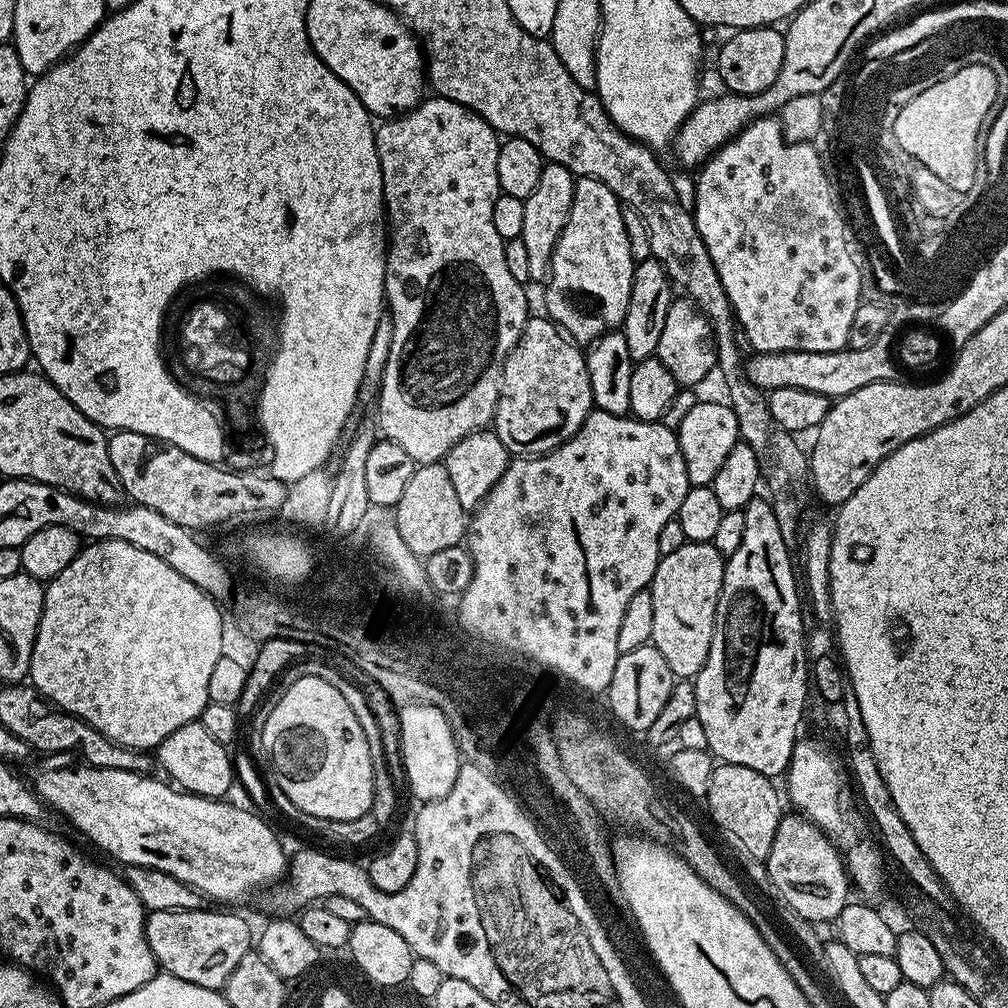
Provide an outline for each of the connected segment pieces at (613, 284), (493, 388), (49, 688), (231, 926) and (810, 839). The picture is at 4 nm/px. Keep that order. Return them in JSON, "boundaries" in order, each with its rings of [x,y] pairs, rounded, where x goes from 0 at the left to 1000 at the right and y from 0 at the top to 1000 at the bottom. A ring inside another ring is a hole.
{"boundaries":[[[[580,175],[574,176],[569,188],[565,216],[550,244],[548,263],[544,266],[544,277],[539,283],[544,316],[559,325],[575,343],[586,342],[602,329],[612,328],[618,322],[625,304],[625,286],[629,280],[631,264],[632,259],[628,258],[625,248],[625,236],[621,236],[615,198],[597,181]]],[[[430,94],[429,99],[426,97],[418,98],[413,106],[408,107],[405,111],[400,112],[392,117],[385,117],[380,120],[381,124],[373,127],[373,148],[375,149],[375,161],[379,169],[379,185],[381,186],[381,205],[383,207],[383,222],[387,227],[387,237],[385,240],[385,259],[383,260],[383,272],[381,273],[381,297],[383,299],[383,310],[390,317],[390,331],[387,335],[386,353],[383,355],[381,374],[377,380],[375,390],[375,398],[377,397],[377,417],[375,416],[375,425],[379,430],[380,436],[395,438],[395,442],[399,442],[399,446],[403,446],[403,450],[407,450],[407,454],[413,457],[414,461],[418,460],[435,460],[439,457],[440,452],[448,443],[458,435],[462,435],[462,431],[467,429],[481,428],[491,418],[492,404],[494,403],[494,395],[496,394],[496,380],[498,379],[498,367],[502,355],[506,351],[506,347],[510,347],[510,343],[514,339],[514,335],[520,326],[520,320],[523,319],[526,313],[524,307],[524,294],[521,283],[514,280],[514,276],[510,276],[506,272],[506,267],[502,265],[502,252],[500,251],[500,238],[494,232],[494,228],[490,228],[490,200],[496,193],[496,182],[494,181],[494,149],[496,148],[497,136],[479,119],[472,111],[459,107],[454,101],[446,101],[442,97]]],[[[92,536],[84,539],[73,554],[73,558],[69,558],[69,562],[62,565],[62,569],[47,576],[42,613],[38,617],[38,629],[28,666],[30,679],[44,694],[51,696],[61,705],[83,714],[112,737],[134,744],[154,744],[158,742],[161,735],[169,732],[169,728],[173,728],[173,724],[186,718],[195,717],[202,702],[208,697],[206,692],[208,669],[212,666],[212,657],[216,657],[216,653],[220,651],[220,621],[224,616],[221,610],[218,611],[217,601],[219,600],[213,594],[192,577],[177,569],[172,562],[161,558],[155,550],[149,550],[148,547],[137,545],[129,538],[119,536]]],[[[201,900],[193,901],[192,903],[181,903],[180,905],[147,905],[143,918],[145,919],[145,935],[149,935],[149,942],[153,946],[156,957],[166,967],[173,970],[181,970],[185,974],[188,974],[192,978],[200,978],[201,980],[212,980],[215,982],[221,981],[224,970],[228,970],[228,966],[232,966],[232,958],[236,958],[236,954],[240,954],[240,950],[251,939],[252,937],[252,921],[245,917],[238,909],[233,909],[230,903],[222,903],[226,905],[202,905]]],[[[793,808],[785,809],[775,809],[768,839],[764,839],[760,858],[765,880],[796,912],[828,915],[843,895],[843,870],[837,860],[837,851],[811,817],[805,817]]]]}

